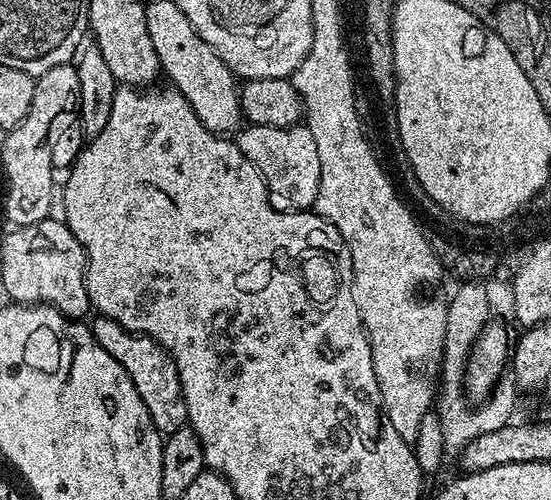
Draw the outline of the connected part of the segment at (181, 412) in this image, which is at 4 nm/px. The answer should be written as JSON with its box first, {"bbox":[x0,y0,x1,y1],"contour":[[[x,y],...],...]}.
{"bbox":[91,317,189,436],"contour":[[[104,317],[94,320],[91,323],[93,339],[103,349],[107,349],[107,353],[111,353],[111,357],[115,357],[115,361],[119,361],[123,369],[127,369],[127,377],[131,377],[131,385],[135,385],[139,397],[143,397],[143,405],[147,405],[147,413],[151,413],[155,429],[161,432],[162,436],[167,436],[175,433],[175,429],[186,426],[189,421],[187,405],[179,373],[171,356],[154,339],[146,335],[134,335],[126,327],[119,325],[119,321],[111,321]]]}

